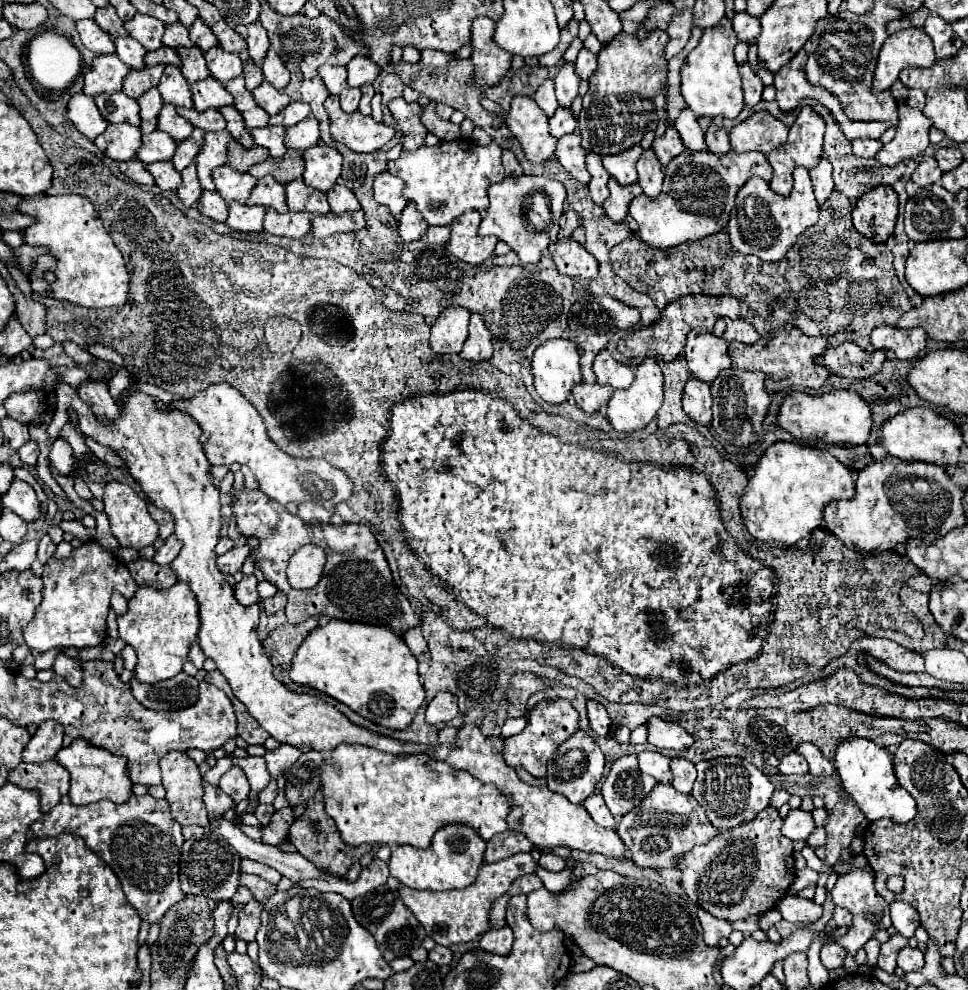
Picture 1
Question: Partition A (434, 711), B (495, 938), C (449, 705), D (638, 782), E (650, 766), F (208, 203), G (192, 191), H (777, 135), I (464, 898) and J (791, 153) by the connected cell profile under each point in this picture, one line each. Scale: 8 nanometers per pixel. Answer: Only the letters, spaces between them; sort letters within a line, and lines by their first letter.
A C
B
D
E
F
G
H
I
J

